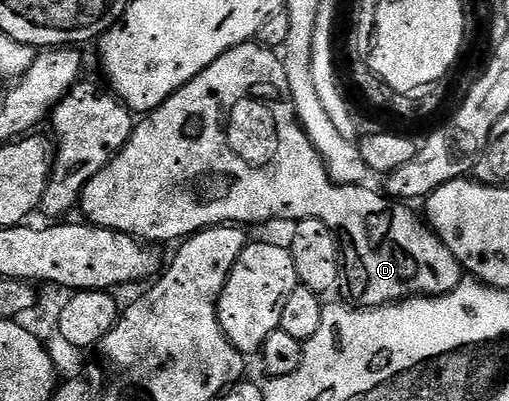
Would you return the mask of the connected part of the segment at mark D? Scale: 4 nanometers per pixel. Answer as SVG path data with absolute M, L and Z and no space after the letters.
M255 41L242 43L229 49L221 57L217 57L217 61L213 61L213 65L209 65L201 73L197 73L197 77L193 77L193 81L189 81L184 87L173 92L156 111L146 112L136 122L129 141L119 150L118 155L111 160L109 165L105 165L105 169L101 169L87 182L81 200L81 211L88 215L86 218L94 226L133 235L136 239L146 241L151 245L171 242L174 244L176 241L186 239L188 235L196 235L198 231L204 231L206 227L267 223L270 219L325 221L325 225L329 225L329 229L333 229L339 237L343 262L341 279L345 287L347 283L347 291L351 294L352 299L350 302L360 308L383 307L387 303L398 303L412 297L448 295L450 291L457 289L459 283L464 282L465 272L457 261L457 257L453 257L453 253L449 253L449 249L435 236L430 226L420 216L419 220L407 207L410 206L406 202L392 201L383 193L378 195L371 185L345 185L331 180L331 175L327 172L323 159L309 141L309 137L303 132L299 120L295 118L295 106L289 93L289 81L285 78L285 65L282 58L272 48L264 47Z

